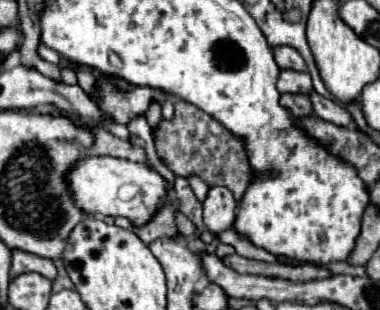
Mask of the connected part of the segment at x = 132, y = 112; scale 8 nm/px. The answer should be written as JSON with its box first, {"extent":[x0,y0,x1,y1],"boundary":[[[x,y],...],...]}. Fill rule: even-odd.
{"extent":[98,78,160,124],"boundary":[[[118,78],[98,84],[98,106],[102,106],[102,110],[106,110],[106,114],[110,114],[120,124],[128,124],[136,114],[146,114],[152,100],[160,100],[160,90],[130,86]]]}

